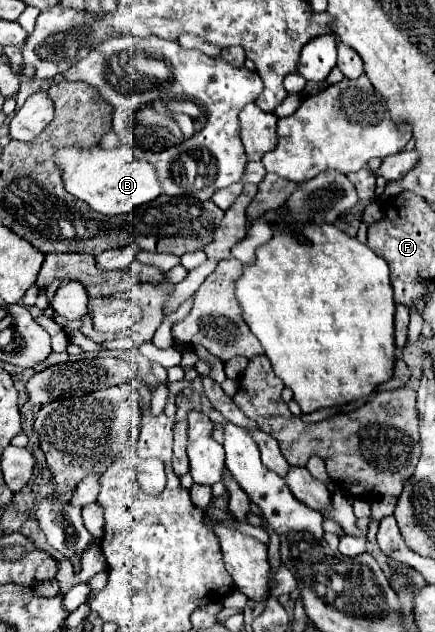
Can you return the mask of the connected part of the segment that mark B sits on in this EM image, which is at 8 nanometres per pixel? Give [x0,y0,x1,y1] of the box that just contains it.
[56,146,162,216]

